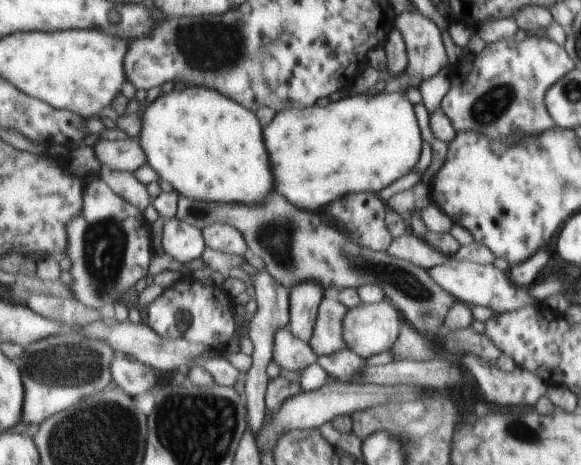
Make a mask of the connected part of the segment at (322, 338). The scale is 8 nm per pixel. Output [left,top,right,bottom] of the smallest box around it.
[309,289,346,355]

